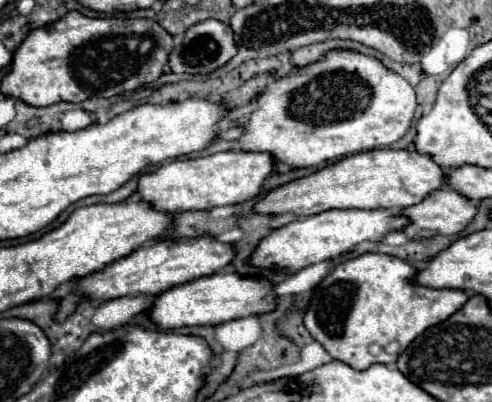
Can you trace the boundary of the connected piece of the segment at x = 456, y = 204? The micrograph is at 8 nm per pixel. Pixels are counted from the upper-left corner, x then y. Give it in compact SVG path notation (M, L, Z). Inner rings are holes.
M436 189L428 193L418 205L402 209L408 225L402 233L408 237L432 237L432 235L454 235L460 233L474 217L476 205L452 189Z

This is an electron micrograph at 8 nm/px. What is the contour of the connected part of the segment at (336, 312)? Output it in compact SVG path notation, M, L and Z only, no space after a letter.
M364 253L348 259L314 289L304 315L304 327L334 359L352 369L362 371L374 363L394 363L414 337L446 321L468 299L468 293L458 289L412 285L414 273L414 267L392 255Z

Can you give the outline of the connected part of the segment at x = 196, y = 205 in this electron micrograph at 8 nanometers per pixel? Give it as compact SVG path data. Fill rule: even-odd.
M224 151L208 157L176 159L158 167L158 171L138 175L136 195L164 213L200 211L220 205L234 205L258 195L264 179L274 171L272 155L254 151Z

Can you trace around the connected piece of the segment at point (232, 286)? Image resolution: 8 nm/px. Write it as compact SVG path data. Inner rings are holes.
M216 273L170 287L164 293L156 295L148 307L148 317L160 329L178 329L194 325L220 325L224 321L268 313L274 307L276 297L272 295L272 283L240 277L236 273Z

